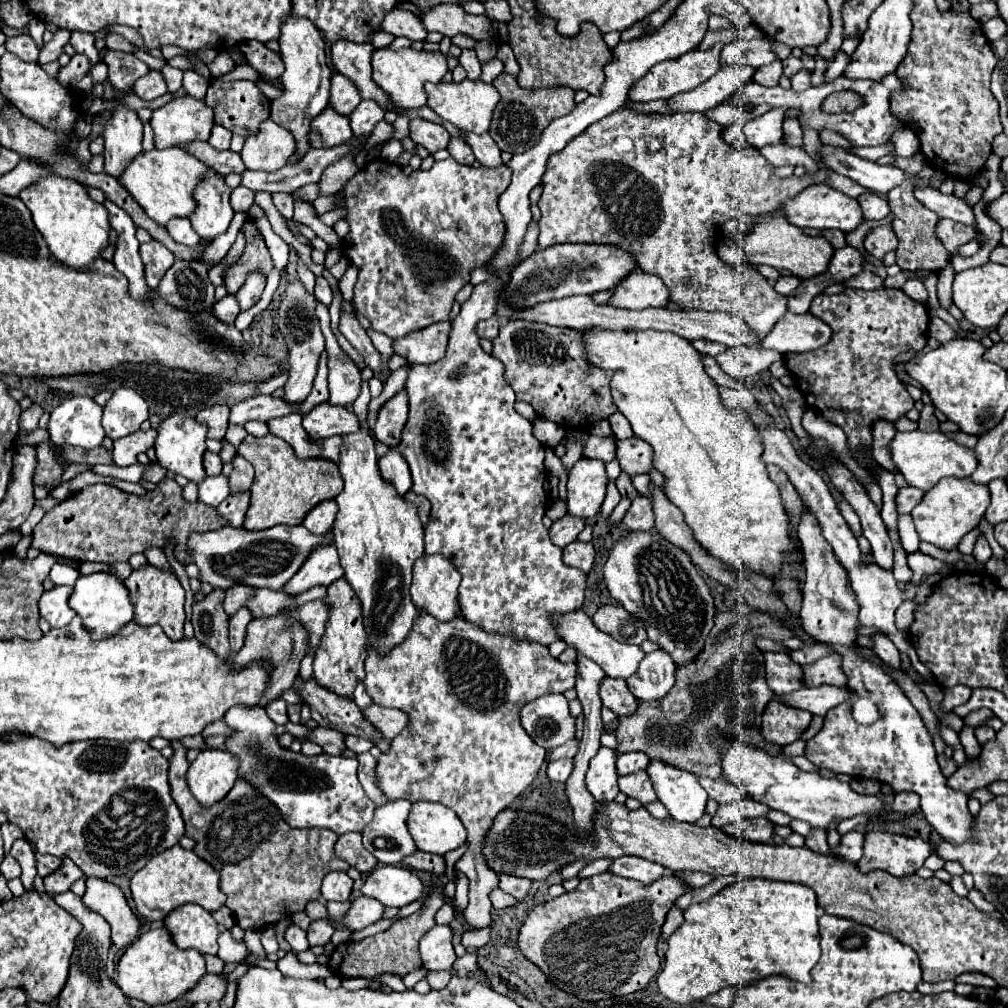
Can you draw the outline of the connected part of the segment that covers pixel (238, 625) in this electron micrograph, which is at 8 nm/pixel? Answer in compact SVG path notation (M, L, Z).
M242 607L240 611L236 611L236 615L230 617L230 647L232 651L240 651L240 647L244 645L246 639L246 625L252 621L252 613L248 611L248 607Z

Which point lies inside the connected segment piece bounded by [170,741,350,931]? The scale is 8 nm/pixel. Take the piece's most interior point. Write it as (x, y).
(270, 871)

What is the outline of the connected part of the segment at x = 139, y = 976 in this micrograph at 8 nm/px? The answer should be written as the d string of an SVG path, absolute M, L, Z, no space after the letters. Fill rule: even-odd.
M166 927L150 929L130 943L116 967L116 983L126 997L136 997L150 1007L178 999L206 973L204 957L196 949L178 949Z

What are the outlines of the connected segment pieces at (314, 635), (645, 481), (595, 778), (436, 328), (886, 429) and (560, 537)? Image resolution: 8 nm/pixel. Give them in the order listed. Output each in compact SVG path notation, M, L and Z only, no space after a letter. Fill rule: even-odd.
M322 599L310 601L310 603L302 605L302 607L298 607L294 611L294 615L296 615L296 619L300 623L306 625L306 629L310 633L310 651L316 651L316 647L320 643L320 637L324 633L324 625L328 621L328 609L326 609L324 601Z
M636 475L632 477L632 483L640 495L648 495L650 487L652 487L652 481L650 481L650 475Z
M600 747L600 751L590 759L590 767L586 773L586 787L600 805L614 801L614 797L620 793L614 763L616 753L608 747Z
M450 321L434 323L424 331L412 331L412 335L404 335L394 341L394 353L406 357L410 365L436 363L446 353L448 333L450 333Z
M878 419L874 425L872 425L872 457L888 471L896 473L896 465L892 463L890 459L890 453L888 453L888 443L890 439L896 435L896 427L894 423L888 423L886 419Z
M564 515L562 519L554 521L554 525L550 527L550 539L558 545L558 547L566 547L568 543L572 543L572 539L578 537L578 533L584 529L584 519L576 519L574 515Z

